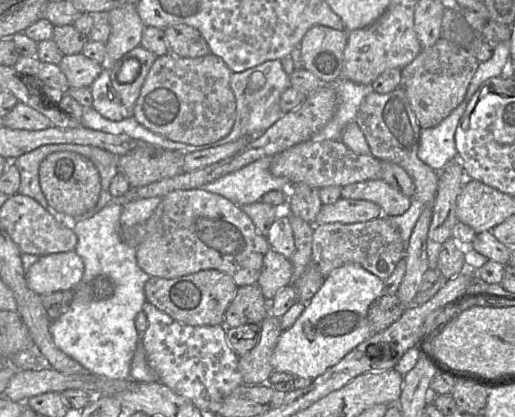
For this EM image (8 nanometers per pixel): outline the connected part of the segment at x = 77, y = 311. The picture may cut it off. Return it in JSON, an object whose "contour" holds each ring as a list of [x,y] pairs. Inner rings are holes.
{"contour":[[[113,198],[113,201],[101,209],[100,211],[94,213],[91,217],[88,219],[79,221],[78,219],[74,218],[74,221],[71,224],[71,229],[75,232],[77,236],[77,245],[74,249],[74,251],[82,258],[84,263],[84,273],[82,280],[80,284],[74,289],[74,291],[77,291],[77,296],[74,298],[72,305],[67,311],[62,314],[59,318],[52,320],[50,323],[50,333],[53,338],[53,341],[55,345],[66,355],[71,357],[72,359],[76,360],[78,363],[80,363],[84,368],[86,368],[89,372],[95,375],[104,376],[108,379],[119,379],[119,380],[128,380],[131,379],[138,383],[152,383],[152,382],[158,382],[158,377],[155,371],[149,366],[146,358],[145,350],[141,344],[141,334],[137,331],[135,327],[135,318],[138,313],[143,311],[143,306],[146,303],[146,297],[144,292],[144,287],[146,282],[151,278],[150,275],[148,275],[146,272],[144,272],[137,263],[136,258],[136,248],[129,247],[125,243],[122,242],[120,239],[120,227],[121,227],[121,221],[120,216],[122,213],[123,206],[119,203],[120,198]],[[98,276],[106,276],[108,277],[113,283],[114,283],[114,294],[105,300],[97,300],[92,299],[92,290],[91,290],[91,280]]]}

